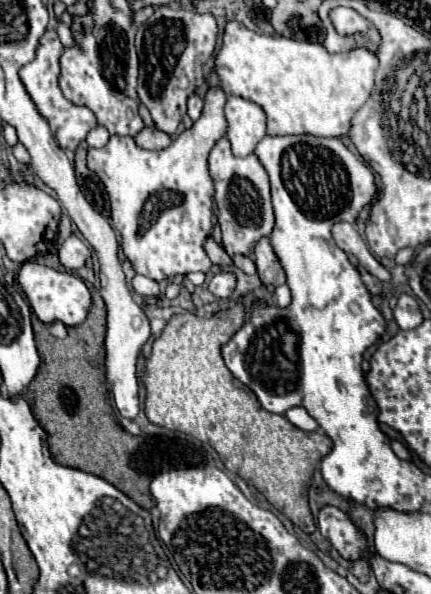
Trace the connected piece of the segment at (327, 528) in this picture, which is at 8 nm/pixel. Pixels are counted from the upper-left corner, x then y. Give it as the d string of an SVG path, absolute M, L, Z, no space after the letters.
M324 507L318 515L318 529L344 559L358 559L366 555L366 539L354 527L350 517L340 509Z

